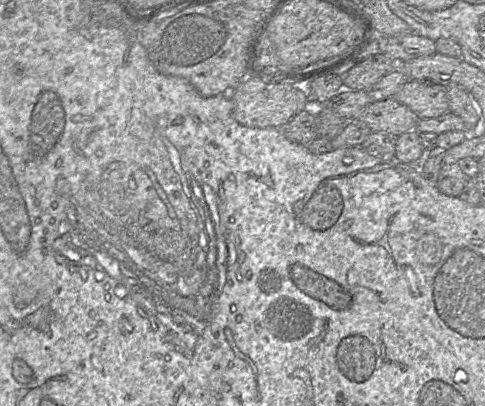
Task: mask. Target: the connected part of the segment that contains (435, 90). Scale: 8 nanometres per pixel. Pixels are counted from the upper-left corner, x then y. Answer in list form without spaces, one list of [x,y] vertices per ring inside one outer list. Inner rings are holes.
[[[408,80],[393,98],[412,110],[419,119],[437,118],[449,111],[446,88],[428,81]]]

